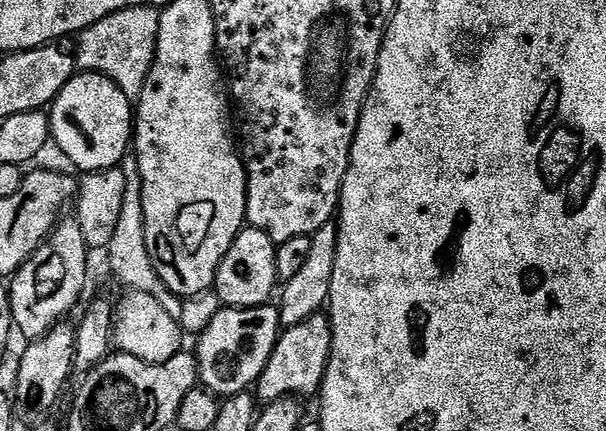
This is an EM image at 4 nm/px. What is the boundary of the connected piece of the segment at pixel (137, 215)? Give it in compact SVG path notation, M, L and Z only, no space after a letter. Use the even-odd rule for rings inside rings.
M129 153L125 156L121 161L120 168L123 171L123 178L125 179L125 189L122 199L122 210L120 215L118 215L117 228L106 250L110 269L115 277L124 285L123 288L142 291L143 294L153 296L158 304L170 314L171 318L179 321L183 320L185 305L183 298L174 295L166 287L162 279L159 279L158 273L154 271L149 251L146 248L145 219L144 212L142 211L141 197L141 175L135 154Z

